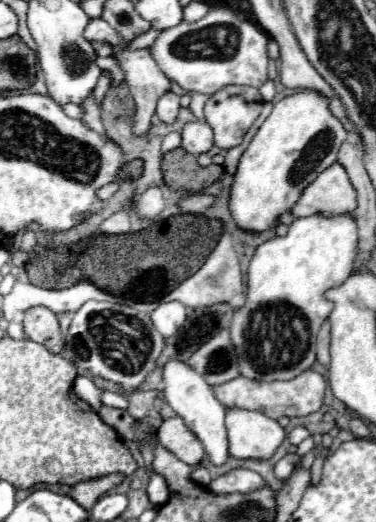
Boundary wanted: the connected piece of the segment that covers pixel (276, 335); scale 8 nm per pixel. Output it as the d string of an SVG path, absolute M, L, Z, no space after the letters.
M314 214L314 216L306 216L306 218L296 218L290 226L288 226L288 232L284 236L274 236L266 242L262 242L254 256L252 256L252 262L248 266L248 300L246 300L246 306L242 310L238 310L232 318L232 324L230 324L230 334L232 334L232 342L238 350L238 362L240 362L240 372L242 376L248 376L248 378L254 378L254 380L290 380L298 374L302 374L304 370L308 370L314 360L316 360L316 334L322 326L322 322L328 318L330 314L330 308L334 308L334 304L330 304L330 300L326 300L326 290L330 288L336 288L338 284L342 284L342 280L346 280L350 276L350 272L354 270L354 258L356 258L356 222L354 222L354 216L352 214L338 214L338 216L326 216L326 214Z

